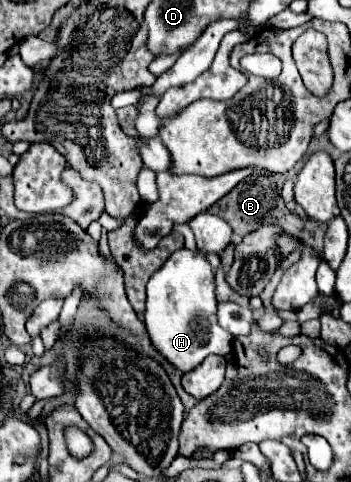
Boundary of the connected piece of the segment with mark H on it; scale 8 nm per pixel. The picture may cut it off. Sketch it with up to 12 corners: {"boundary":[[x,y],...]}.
{"boundary":[[181,248],[147,284],[145,326],[181,372],[233,336],[215,270]]}

